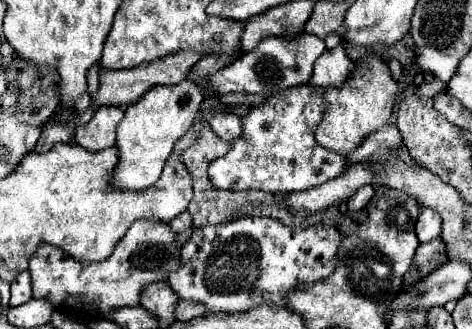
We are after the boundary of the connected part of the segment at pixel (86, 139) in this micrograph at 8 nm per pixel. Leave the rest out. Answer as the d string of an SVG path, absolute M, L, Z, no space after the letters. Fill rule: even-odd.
M102 106L96 110L90 122L76 128L74 140L86 150L98 152L102 148L116 144L116 126L120 124L124 112L118 106Z

